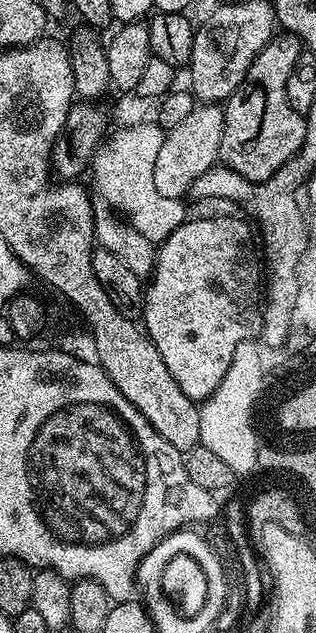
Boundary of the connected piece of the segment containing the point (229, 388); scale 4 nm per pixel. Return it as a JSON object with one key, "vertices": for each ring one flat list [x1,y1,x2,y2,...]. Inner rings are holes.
{"vertices":[[243,340,234,349,230,368,222,383,200,405,200,444,230,466,237,476,252,472,256,467,258,437,252,425,252,407,261,398,261,378,266,374,262,357,255,340]]}

